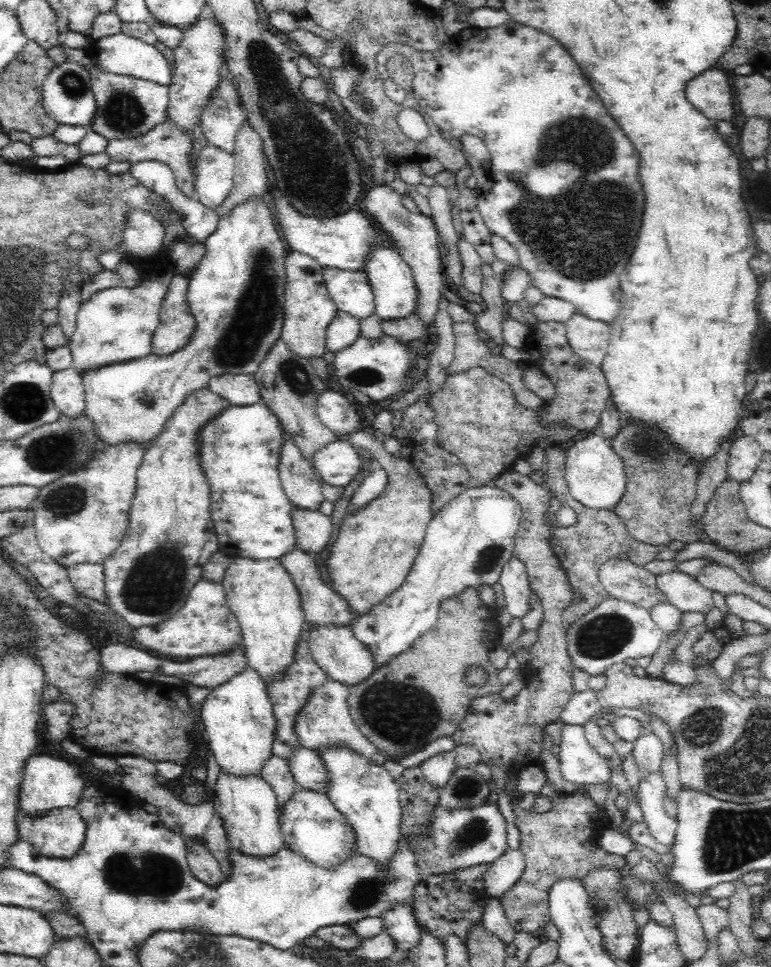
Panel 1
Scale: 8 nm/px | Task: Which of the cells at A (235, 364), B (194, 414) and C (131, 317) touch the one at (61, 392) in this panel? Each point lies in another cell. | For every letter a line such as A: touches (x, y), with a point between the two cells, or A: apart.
A: touches (84, 395)
B: apart
C: touches (75, 372)

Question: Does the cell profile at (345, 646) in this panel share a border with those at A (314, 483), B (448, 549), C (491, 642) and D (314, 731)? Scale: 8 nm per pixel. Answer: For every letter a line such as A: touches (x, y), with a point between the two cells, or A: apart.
A: apart
B: touches (363, 645)
C: touches (364, 678)
D: touches (338, 681)

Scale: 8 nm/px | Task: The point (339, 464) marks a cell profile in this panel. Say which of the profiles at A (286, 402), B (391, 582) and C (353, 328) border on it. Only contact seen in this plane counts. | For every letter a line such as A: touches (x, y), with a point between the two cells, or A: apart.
A: touches (321, 446)
B: touches (347, 441)
C: apart

